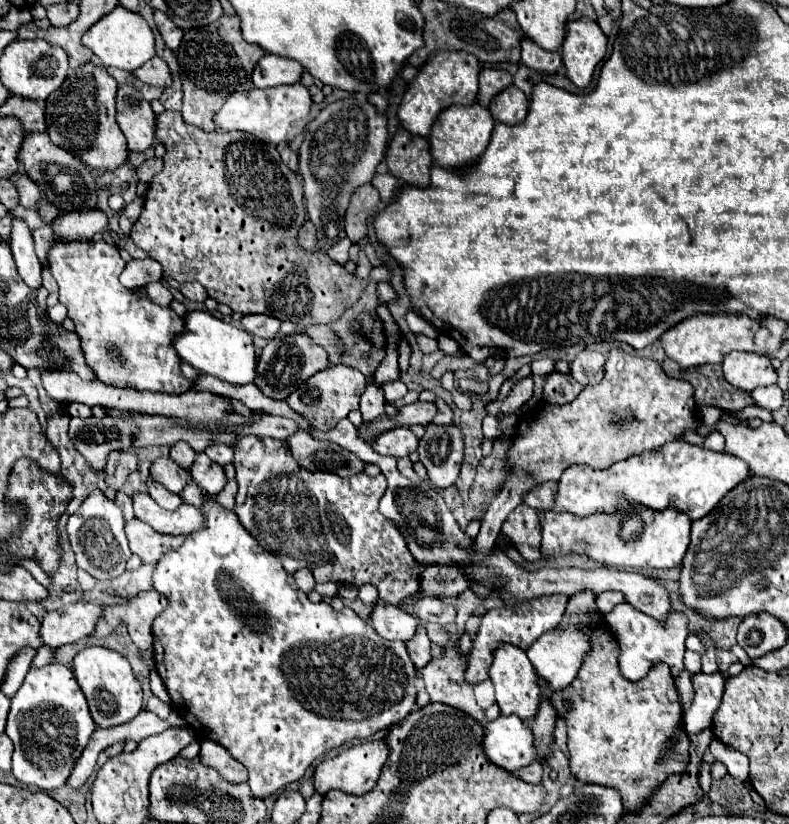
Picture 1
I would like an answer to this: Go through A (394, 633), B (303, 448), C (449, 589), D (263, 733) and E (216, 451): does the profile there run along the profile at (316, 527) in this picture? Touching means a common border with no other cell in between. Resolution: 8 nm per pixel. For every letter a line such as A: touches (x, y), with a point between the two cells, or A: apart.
A: touches (390, 603)
B: touches (316, 470)
C: touches (420, 582)
D: touches (259, 543)
E: touches (233, 453)

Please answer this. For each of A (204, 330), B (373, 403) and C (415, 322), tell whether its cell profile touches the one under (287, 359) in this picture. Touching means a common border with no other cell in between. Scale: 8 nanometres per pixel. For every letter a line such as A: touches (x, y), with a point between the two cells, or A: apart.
A: touches (256, 368)
B: apart
C: apart

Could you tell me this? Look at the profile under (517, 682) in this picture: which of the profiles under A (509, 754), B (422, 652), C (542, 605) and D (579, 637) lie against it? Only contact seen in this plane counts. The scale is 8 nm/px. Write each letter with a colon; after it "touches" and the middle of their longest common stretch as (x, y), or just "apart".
A: touches (517, 717)
B: apart
C: touches (497, 648)
D: touches (531, 663)

